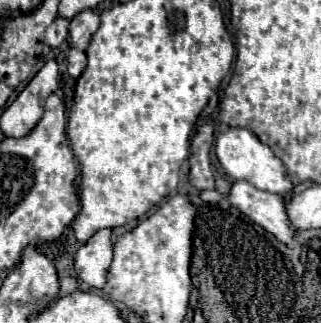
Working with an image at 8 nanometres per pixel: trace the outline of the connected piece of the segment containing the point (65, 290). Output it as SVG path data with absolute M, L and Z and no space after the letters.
M63 276L59 282L61 282L59 298L61 298L61 296L67 296L67 294L71 294L71 292L75 292L75 290L79 288L79 280L73 278L73 276Z

